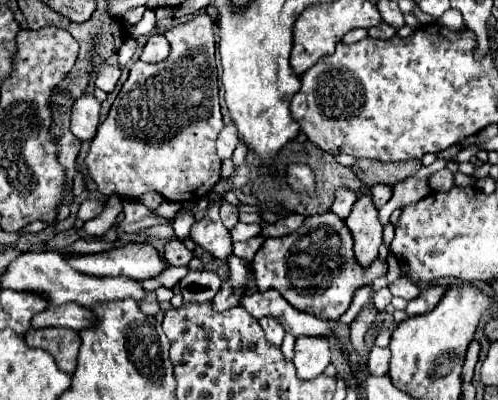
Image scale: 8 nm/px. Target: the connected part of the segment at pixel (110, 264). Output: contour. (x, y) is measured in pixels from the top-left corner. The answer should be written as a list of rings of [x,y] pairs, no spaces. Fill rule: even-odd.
[[[147,242],[113,248],[101,254],[69,256],[67,262],[89,276],[127,276],[133,280],[155,278],[165,270],[159,252]]]

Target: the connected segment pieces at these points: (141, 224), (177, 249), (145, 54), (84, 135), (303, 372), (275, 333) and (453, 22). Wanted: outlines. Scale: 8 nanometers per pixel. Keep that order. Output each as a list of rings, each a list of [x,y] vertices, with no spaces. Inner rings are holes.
[[[125,200],[125,218],[119,224],[125,232],[139,232],[157,224],[167,224],[167,218],[157,216],[153,210],[143,206],[139,200]]]
[[[177,238],[169,240],[165,244],[165,252],[163,252],[163,258],[167,260],[169,266],[187,266],[189,260],[193,258],[193,252],[185,248],[185,244]]]
[[[153,34],[147,40],[147,44],[145,44],[139,60],[149,62],[149,64],[155,64],[155,62],[165,60],[167,54],[169,54],[169,42],[165,42],[165,36],[163,34]]]
[[[83,94],[71,108],[71,132],[79,140],[91,140],[99,126],[101,102],[93,94]]]
[[[313,338],[295,340],[293,364],[301,380],[311,380],[323,374],[323,370],[329,364],[329,358],[331,358],[331,352],[329,352],[327,340],[313,340]]]
[[[259,320],[259,324],[261,324],[261,328],[265,332],[265,338],[269,340],[269,344],[271,346],[281,346],[283,336],[285,336],[281,324],[277,324],[277,320]]]
[[[449,8],[449,12],[445,12],[445,16],[441,16],[441,18],[439,18],[439,24],[447,26],[449,30],[455,30],[455,32],[457,32],[457,30],[463,30],[463,28],[465,28],[461,14],[459,14],[457,10],[453,10],[453,8]]]

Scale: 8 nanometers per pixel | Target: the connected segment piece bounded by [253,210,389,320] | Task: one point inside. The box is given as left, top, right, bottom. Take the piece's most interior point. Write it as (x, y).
(314, 268)

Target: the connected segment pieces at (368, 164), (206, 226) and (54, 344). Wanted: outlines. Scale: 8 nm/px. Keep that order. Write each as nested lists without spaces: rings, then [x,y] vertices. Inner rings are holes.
[[[357,160],[351,166],[351,170],[365,186],[375,186],[375,184],[395,186],[397,182],[415,174],[419,168],[421,168],[419,160],[407,160],[401,164],[381,164],[379,160]]]
[[[211,206],[207,214],[191,226],[191,240],[211,252],[215,258],[227,260],[227,256],[233,252],[233,242],[229,230],[219,218],[219,206]]]
[[[39,328],[39,330],[29,330],[25,334],[25,342],[31,348],[47,350],[63,372],[67,374],[75,372],[81,348],[79,332],[69,328]]]

